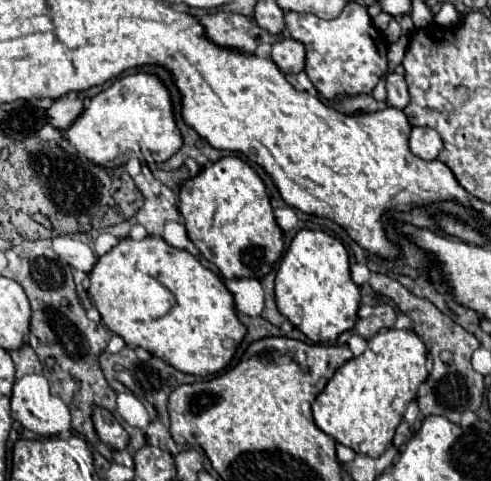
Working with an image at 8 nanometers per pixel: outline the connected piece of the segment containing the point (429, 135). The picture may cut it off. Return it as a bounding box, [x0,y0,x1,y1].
[410,127,442,159]

